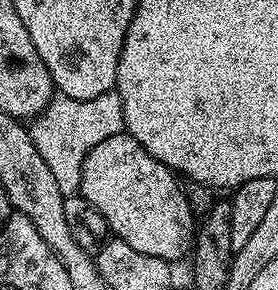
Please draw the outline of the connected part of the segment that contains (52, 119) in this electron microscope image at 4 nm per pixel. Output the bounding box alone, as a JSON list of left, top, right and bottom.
[29,89,125,198]

